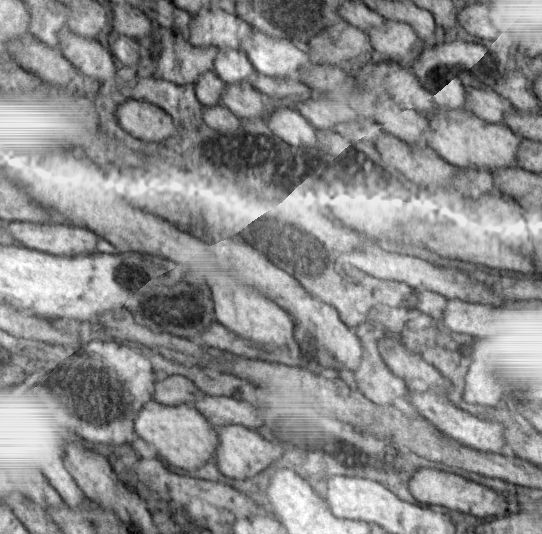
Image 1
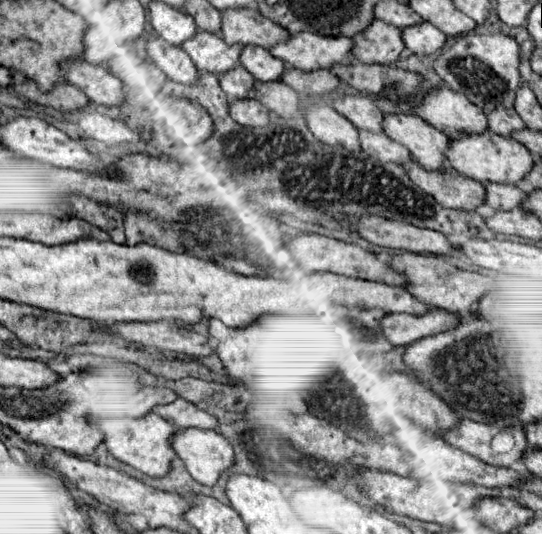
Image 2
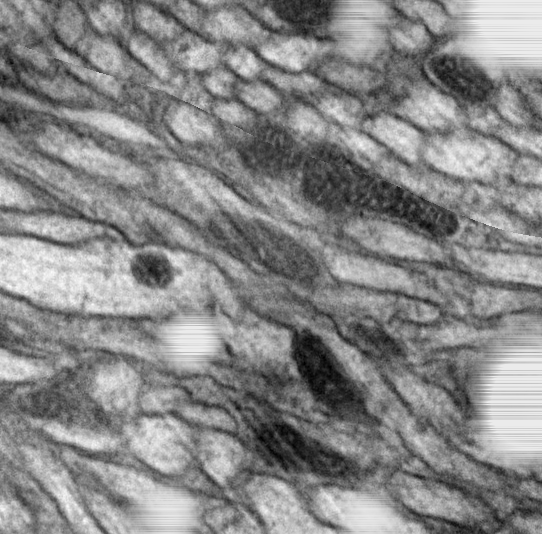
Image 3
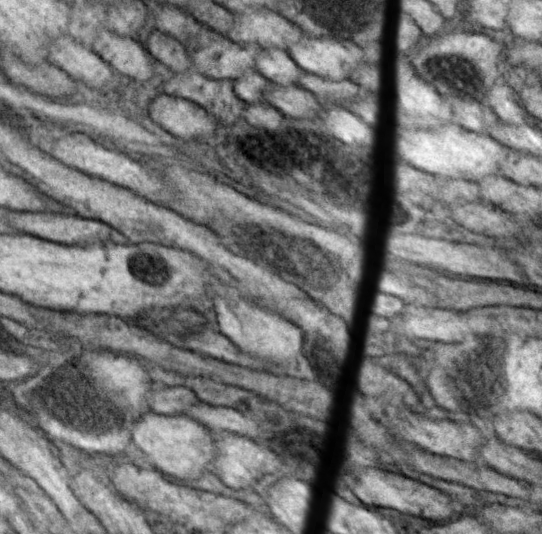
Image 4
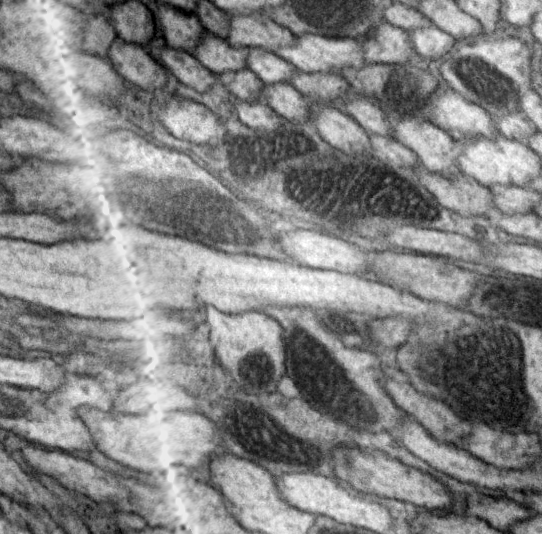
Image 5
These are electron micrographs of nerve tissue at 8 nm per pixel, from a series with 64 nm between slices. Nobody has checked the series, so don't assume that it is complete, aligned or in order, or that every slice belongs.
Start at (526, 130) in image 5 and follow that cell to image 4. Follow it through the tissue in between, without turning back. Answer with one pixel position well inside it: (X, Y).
(475, 117)

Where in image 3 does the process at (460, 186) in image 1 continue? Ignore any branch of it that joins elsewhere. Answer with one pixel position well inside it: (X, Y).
(481, 198)

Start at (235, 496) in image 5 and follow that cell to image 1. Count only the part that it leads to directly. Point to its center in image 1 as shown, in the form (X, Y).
(308, 519)

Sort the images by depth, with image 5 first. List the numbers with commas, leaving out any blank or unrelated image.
5, 2, 3, 4, 1

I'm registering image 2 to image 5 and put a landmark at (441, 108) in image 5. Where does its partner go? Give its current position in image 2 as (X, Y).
(439, 108)

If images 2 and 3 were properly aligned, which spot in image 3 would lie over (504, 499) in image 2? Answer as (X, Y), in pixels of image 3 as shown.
(525, 511)

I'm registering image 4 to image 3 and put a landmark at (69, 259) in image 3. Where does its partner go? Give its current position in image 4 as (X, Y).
(63, 257)

